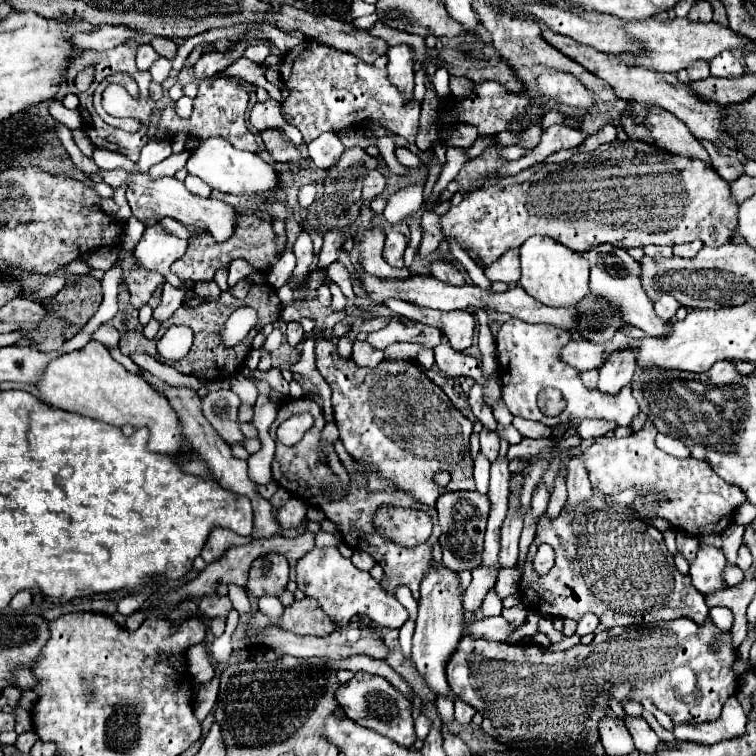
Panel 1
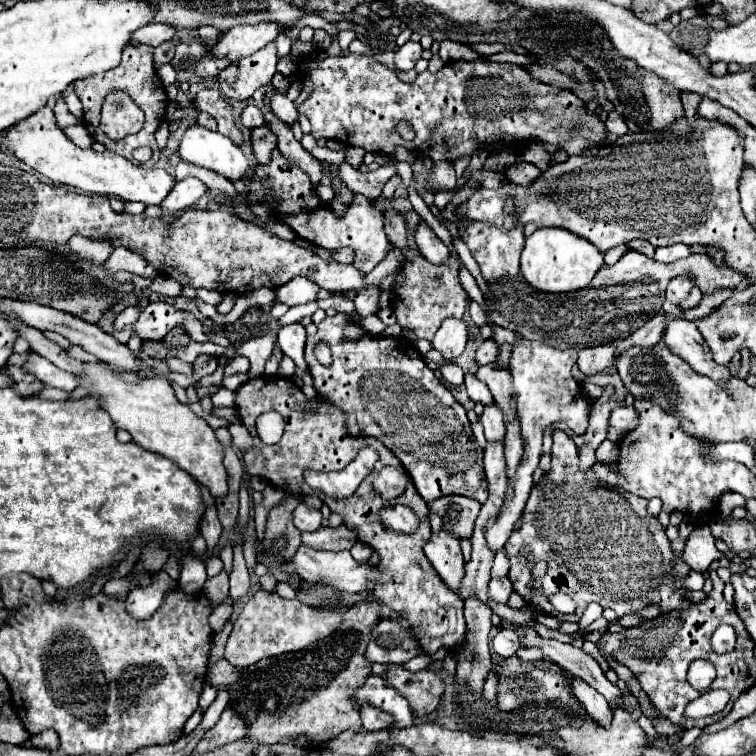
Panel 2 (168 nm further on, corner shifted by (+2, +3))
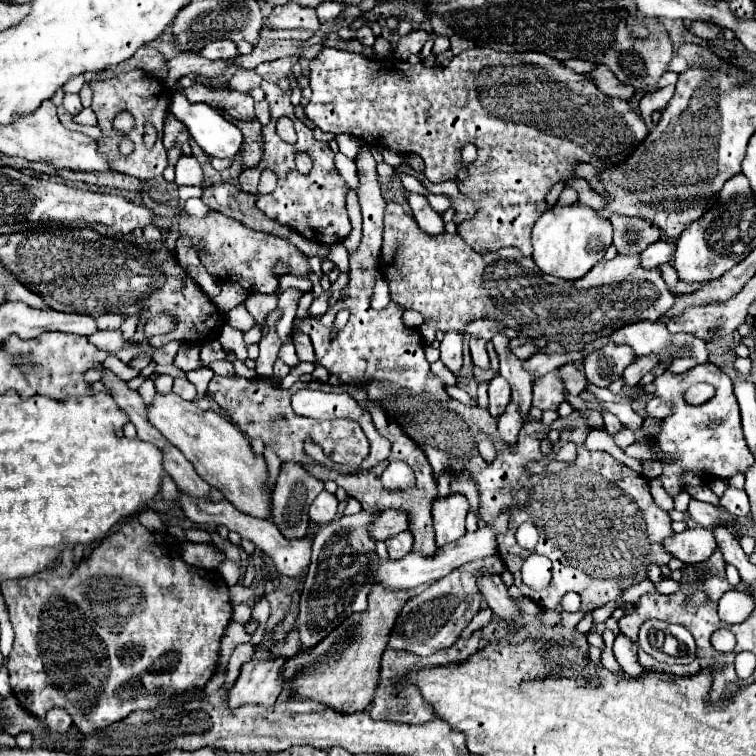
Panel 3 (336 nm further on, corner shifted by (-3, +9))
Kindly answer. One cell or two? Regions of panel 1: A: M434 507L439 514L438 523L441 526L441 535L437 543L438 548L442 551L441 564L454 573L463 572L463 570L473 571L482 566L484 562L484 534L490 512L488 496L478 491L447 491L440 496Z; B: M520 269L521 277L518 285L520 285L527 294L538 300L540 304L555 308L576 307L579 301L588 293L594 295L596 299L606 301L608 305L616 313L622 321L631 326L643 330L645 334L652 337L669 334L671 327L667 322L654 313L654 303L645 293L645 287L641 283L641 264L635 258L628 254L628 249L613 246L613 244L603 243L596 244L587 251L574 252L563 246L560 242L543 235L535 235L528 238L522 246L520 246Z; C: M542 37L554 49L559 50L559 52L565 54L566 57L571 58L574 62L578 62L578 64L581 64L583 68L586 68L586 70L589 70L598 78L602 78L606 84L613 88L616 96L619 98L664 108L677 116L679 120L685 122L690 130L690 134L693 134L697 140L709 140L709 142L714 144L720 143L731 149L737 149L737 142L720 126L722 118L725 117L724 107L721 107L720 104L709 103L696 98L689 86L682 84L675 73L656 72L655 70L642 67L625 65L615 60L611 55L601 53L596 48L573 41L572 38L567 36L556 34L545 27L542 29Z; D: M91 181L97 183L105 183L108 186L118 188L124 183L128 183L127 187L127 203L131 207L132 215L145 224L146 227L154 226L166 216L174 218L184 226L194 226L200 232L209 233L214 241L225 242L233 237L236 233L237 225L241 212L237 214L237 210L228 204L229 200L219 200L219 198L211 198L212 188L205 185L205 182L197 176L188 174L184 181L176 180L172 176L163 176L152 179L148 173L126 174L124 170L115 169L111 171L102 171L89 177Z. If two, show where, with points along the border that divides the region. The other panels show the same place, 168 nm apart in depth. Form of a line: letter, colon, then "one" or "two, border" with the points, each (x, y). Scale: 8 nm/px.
A: one
B: two, border (580, 253), (589, 265), (588, 290), (590, 292)
C: one
D: two, border (184, 181), (183, 185), (191, 193), (201, 197), (208, 197)

